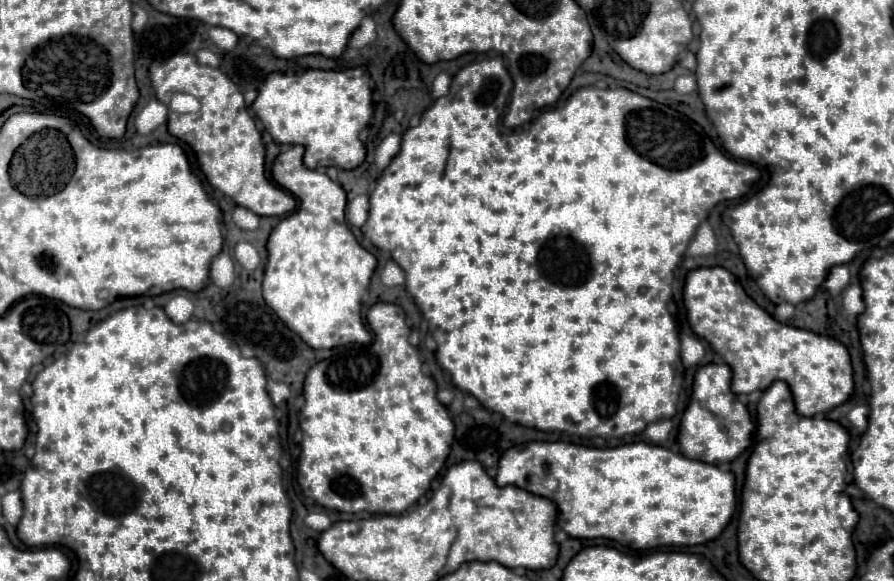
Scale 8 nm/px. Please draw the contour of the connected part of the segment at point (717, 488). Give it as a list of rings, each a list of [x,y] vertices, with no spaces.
[[[527,442],[527,446],[513,446],[503,454],[499,460],[499,472],[497,472],[497,484],[499,486],[519,486],[525,488],[537,496],[551,498],[557,508],[559,508],[559,520],[557,526],[563,528],[569,536],[573,538],[609,538],[625,546],[627,550],[651,550],[651,548],[663,548],[663,546],[695,546],[695,544],[705,544],[709,540],[715,540],[723,528],[731,522],[735,508],[737,508],[737,494],[735,494],[735,476],[733,472],[721,470],[713,464],[705,464],[699,460],[689,460],[683,454],[675,454],[669,448],[657,446],[657,444],[645,444],[645,442],[633,442],[633,444],[623,444],[617,448],[587,448],[587,446],[577,446],[577,444],[567,442]]]

